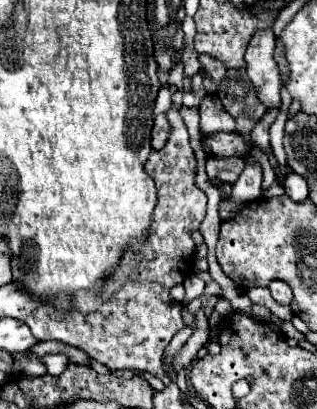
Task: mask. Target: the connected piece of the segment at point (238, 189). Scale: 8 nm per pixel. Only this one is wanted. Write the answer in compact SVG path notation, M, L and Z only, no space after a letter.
M246 165L240 177L232 183L232 193L224 199L232 203L250 203L262 197L262 167L260 165Z

